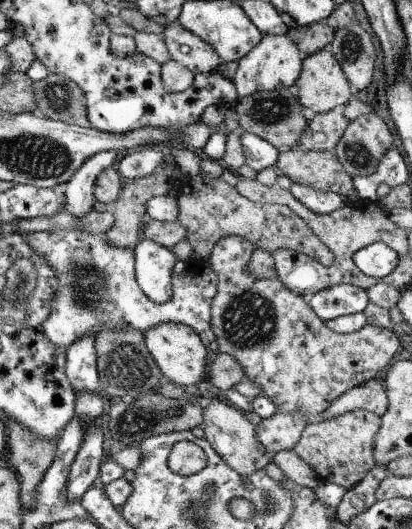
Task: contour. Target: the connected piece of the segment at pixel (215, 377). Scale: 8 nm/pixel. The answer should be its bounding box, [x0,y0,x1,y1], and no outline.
[207,352,247,391]

